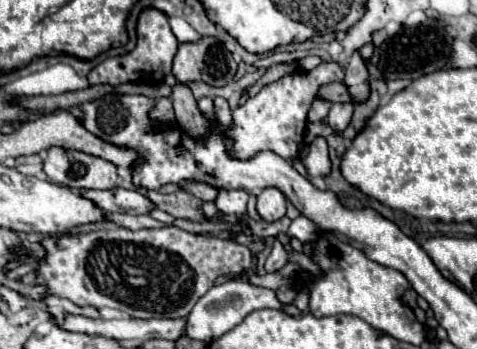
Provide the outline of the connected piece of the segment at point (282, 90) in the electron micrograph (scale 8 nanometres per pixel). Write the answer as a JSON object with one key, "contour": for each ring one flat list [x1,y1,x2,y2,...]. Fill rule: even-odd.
{"contour":[[322,62,314,70,296,70,268,86,264,86,256,96,248,98,244,104,238,104,234,108,234,128,230,128,226,134,234,138,234,154,238,158,250,158,254,152,260,150,272,150,284,160,292,162,298,158,302,146,304,146,304,132,306,132,306,116,308,108,312,106,312,100,316,98,316,92,330,84,330,82,342,82,344,80,344,68,338,62]]}

